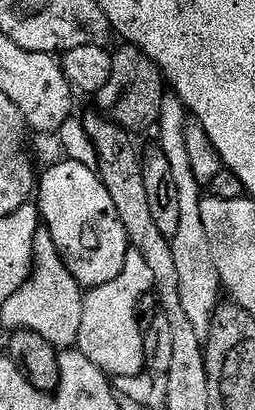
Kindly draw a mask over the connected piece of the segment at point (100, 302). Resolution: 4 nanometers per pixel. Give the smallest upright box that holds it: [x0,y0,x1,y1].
[78,248,155,379]

